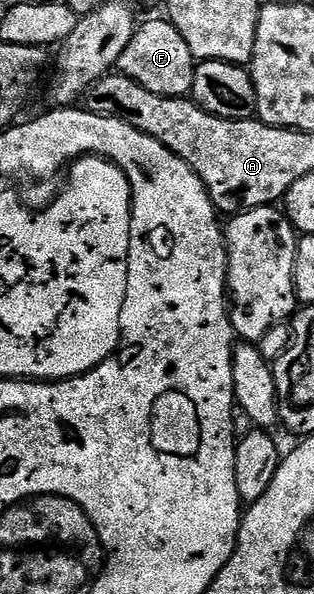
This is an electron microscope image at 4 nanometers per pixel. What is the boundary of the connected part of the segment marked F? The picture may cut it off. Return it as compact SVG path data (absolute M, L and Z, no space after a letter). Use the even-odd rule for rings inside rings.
M169 19L150 20L147 24L139 23L134 30L132 42L120 54L117 71L121 75L132 78L132 82L140 82L144 90L152 90L152 94L161 96L189 97L194 91L194 69L196 61L192 50L188 50L188 42L176 30Z

